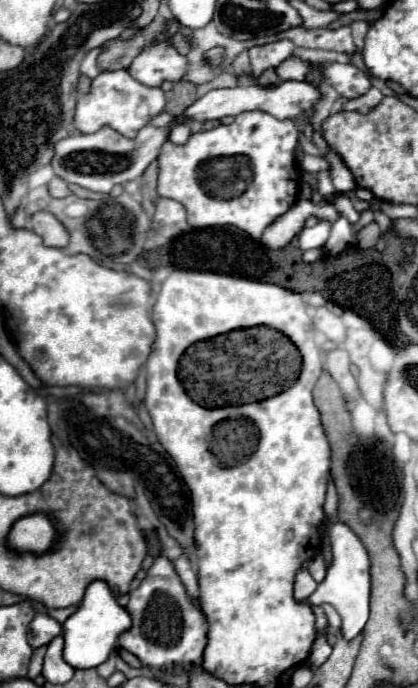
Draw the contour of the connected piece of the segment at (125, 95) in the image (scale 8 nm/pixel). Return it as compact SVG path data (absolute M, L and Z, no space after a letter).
M126 70L100 72L86 94L80 94L74 108L74 128L80 132L96 132L102 126L112 126L126 138L134 138L158 112L164 110L166 94L160 88L150 88L134 80Z

